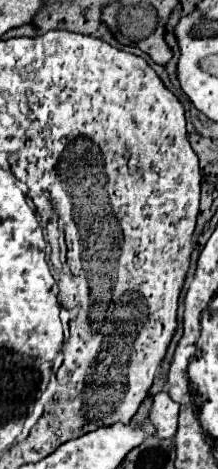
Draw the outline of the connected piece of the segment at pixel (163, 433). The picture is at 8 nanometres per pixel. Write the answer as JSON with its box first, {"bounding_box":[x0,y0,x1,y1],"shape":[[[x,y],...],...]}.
{"bounding_box":[149,392,179,438],"shape":[[[159,392],[153,398],[149,418],[151,418],[151,422],[155,422],[157,438],[173,438],[175,436],[175,432],[177,432],[177,414],[179,414],[179,404],[173,402],[167,392]]]}

